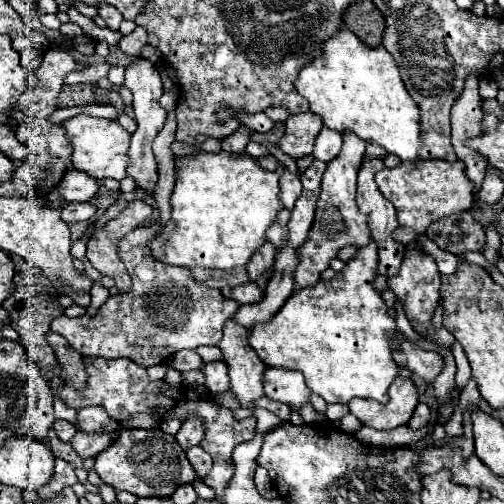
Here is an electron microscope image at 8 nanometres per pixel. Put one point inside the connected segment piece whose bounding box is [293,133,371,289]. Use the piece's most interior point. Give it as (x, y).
(338, 222)

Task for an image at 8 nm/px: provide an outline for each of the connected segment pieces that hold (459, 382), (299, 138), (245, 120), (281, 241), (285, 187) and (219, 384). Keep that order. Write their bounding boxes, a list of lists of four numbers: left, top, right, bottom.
[[451,341,471,389],[281,113,323,159],[239,113,275,133],[267,209,291,249],[279,171,301,211],[203,361,229,389]]

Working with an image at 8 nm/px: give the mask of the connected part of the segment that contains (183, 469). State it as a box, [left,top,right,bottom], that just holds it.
[95,429,199,497]

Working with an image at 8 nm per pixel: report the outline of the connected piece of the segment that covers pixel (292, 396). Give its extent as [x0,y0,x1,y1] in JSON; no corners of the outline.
[263,367,311,409]

